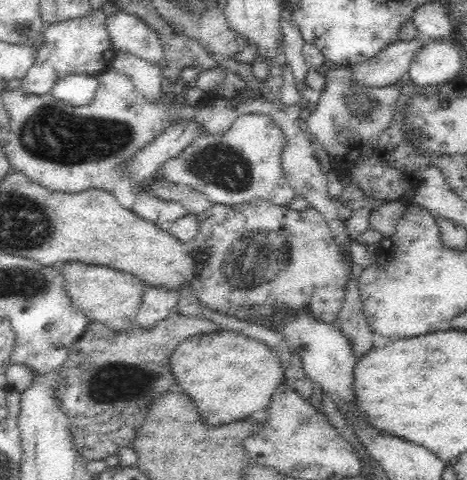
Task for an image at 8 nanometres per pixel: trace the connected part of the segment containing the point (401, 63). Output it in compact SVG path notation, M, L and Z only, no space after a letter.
M421 36L407 41L398 40L368 61L349 66L351 78L355 80L353 88L358 89L358 84L364 84L365 87L386 87L394 85L400 78L407 80L414 55L432 41L434 39Z

